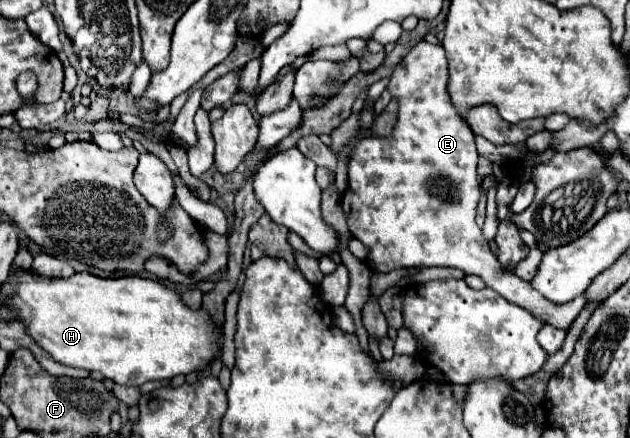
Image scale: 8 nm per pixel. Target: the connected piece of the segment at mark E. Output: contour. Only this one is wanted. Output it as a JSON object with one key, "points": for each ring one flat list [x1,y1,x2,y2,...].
{"points":[[421,40,395,68,387,90,399,98,399,118,387,138,361,138,353,150,349,162,349,190,341,194,341,208,347,216,347,226,351,236,359,238,369,252,369,268,375,272,391,272,405,266,449,266,459,268,465,274,475,274,483,282,497,290,507,302,519,304,521,308,533,312,539,320,559,330,567,330,577,314,585,306,585,296,577,296,569,304,553,304,545,300,529,282,521,280,511,272,503,272,495,254,489,250,481,228,475,224,475,208,481,194,481,184,477,176,477,148,469,126,457,116,449,94,447,94,447,56,441,44,433,46]]}

